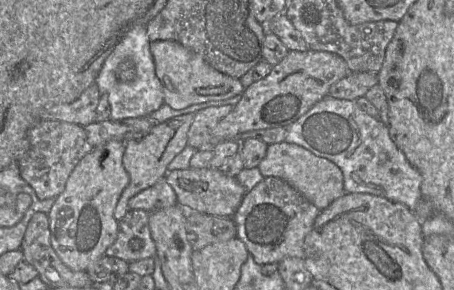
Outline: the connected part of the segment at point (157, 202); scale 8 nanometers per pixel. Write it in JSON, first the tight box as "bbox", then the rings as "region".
{"bbox":[128,177,177,212],"region":[[[165,177],[131,197],[128,202],[130,209],[142,209],[147,212],[158,211],[175,205],[177,205],[176,194]]]}

